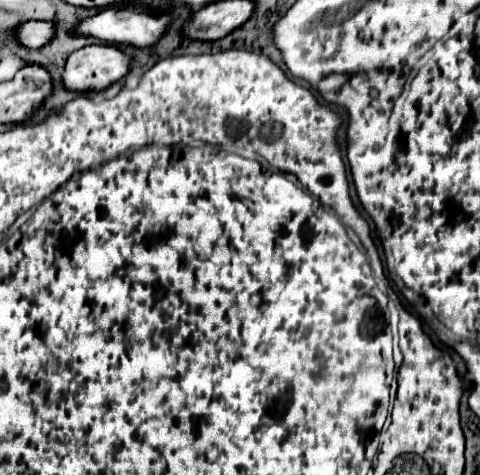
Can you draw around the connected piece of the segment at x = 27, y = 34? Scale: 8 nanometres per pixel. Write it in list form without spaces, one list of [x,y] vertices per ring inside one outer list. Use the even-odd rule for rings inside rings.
[[[27,21],[17,29],[17,37],[25,47],[41,49],[55,37],[53,21]]]

